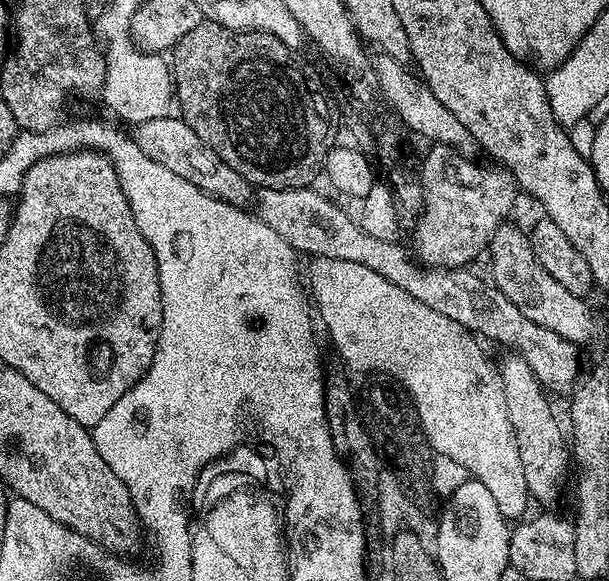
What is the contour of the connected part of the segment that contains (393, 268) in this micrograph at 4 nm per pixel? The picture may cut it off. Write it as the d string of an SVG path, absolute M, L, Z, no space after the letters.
M316 188L261 189L255 198L254 210L259 218L274 228L274 232L278 232L278 236L282 236L282 240L286 240L286 244L290 244L301 255L354 260L356 264L374 268L374 272L378 272L390 284L398 284L398 288L410 292L410 296L426 304L426 308L434 308L434 312L442 312L442 316L454 320L454 324L462 324L462 328L471 330L481 339L493 338L508 346L504 348L523 356L545 391L553 395L571 395L582 374L577 343L522 316L520 309L495 284L488 280L483 282L472 268L445 270L421 264L407 249L404 251L400 247L399 241L387 242L370 236L370 232L366 232L353 215L351 218L342 207L335 206L326 195L319 194Z

